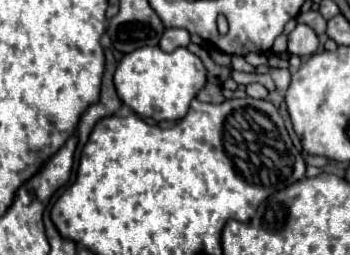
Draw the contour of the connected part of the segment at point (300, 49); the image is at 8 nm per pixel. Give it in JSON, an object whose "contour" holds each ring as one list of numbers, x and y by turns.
{"contour":[[299,23,291,33,289,33,289,45,287,45,287,53,291,55,299,55,299,57,309,57,317,51,319,47,319,39,315,35,315,31,309,25]]}

